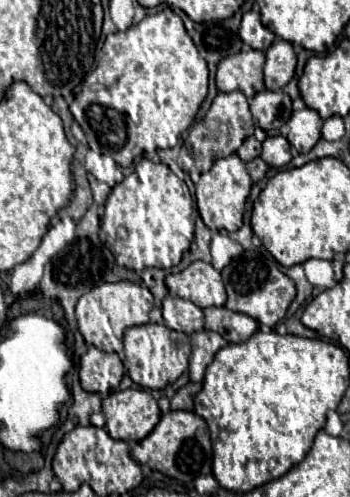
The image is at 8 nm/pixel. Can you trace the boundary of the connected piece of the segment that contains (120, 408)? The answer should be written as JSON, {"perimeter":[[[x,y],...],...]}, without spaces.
{"perimeter":[[[143,389],[113,391],[103,399],[107,433],[123,439],[131,447],[145,439],[161,419],[161,411],[151,393]]]}

